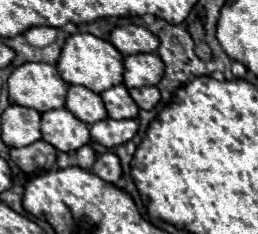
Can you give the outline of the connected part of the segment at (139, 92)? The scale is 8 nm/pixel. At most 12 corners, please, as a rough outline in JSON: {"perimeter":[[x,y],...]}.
{"perimeter":[[155,86],[131,88],[139,108],[153,110],[161,100]]}

